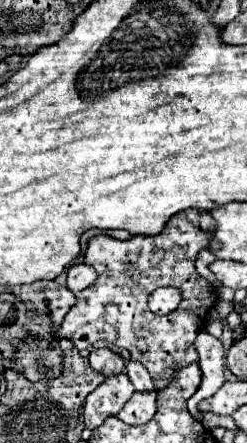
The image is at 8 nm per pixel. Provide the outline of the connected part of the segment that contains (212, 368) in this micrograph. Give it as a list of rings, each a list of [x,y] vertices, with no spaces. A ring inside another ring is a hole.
[[[203,329],[203,331],[199,331],[199,335],[195,339],[195,347],[199,353],[199,367],[203,371],[203,383],[197,389],[197,393],[189,399],[189,413],[193,417],[201,415],[197,409],[197,403],[201,399],[211,397],[227,381],[225,379],[225,351],[223,351],[221,341]]]

